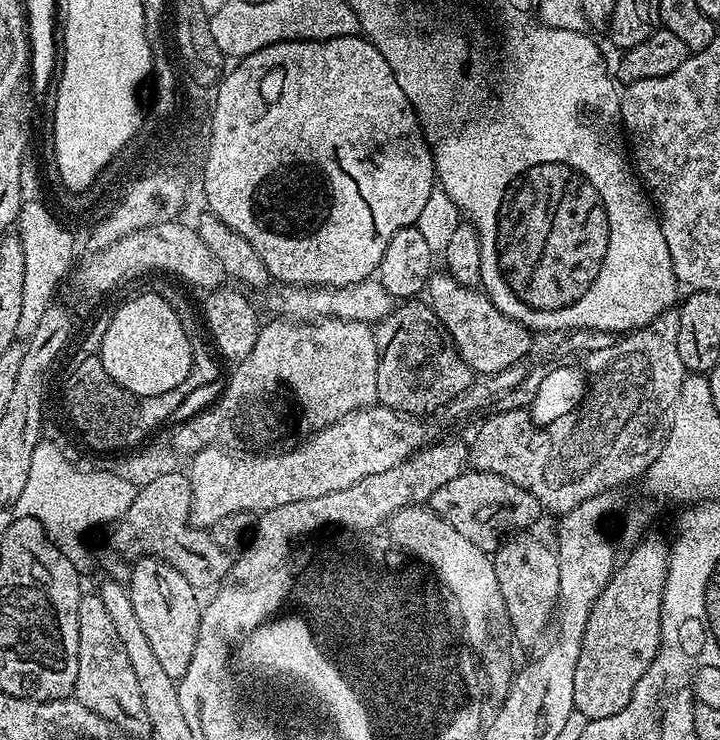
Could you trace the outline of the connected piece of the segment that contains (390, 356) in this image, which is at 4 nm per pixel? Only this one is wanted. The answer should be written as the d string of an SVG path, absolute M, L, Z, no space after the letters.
M413 298L393 307L392 311L375 325L376 348L380 351L376 371L376 399L383 407L392 408L404 416L428 418L431 412L439 413L450 401L466 391L472 384L474 373L452 345L447 330L442 327L435 312L427 303L419 304L420 302L419 299Z

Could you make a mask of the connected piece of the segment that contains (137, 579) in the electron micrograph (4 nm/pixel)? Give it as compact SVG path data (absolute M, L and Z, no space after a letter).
M140 558L132 568L132 581L127 581L126 587L130 594L130 602L134 602L134 615L158 662L170 674L170 678L180 681L190 666L190 657L194 654L194 642L198 642L198 622L202 600L199 600L198 589L174 566L161 560Z

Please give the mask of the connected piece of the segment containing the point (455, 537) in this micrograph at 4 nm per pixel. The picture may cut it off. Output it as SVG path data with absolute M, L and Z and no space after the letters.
M418 504L394 513L386 521L386 532L392 544L394 542L398 547L405 548L412 555L409 557L431 569L443 587L455 592L466 613L465 634L475 644L475 651L482 663L483 679L489 689L492 687L497 698L507 696L514 675L512 656L504 649L504 639L510 636L510 625L504 615L506 602L502 602L502 590L498 590L498 578L494 575L491 555L458 534L454 526L438 518L431 508Z

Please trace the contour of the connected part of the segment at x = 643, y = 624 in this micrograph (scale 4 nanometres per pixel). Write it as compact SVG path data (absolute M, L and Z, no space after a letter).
M642 539L625 560L623 557L606 590L598 594L590 618L586 618L578 666L574 670L574 709L588 721L618 714L630 702L632 691L641 687L650 662L660 651L666 548L650 539Z

